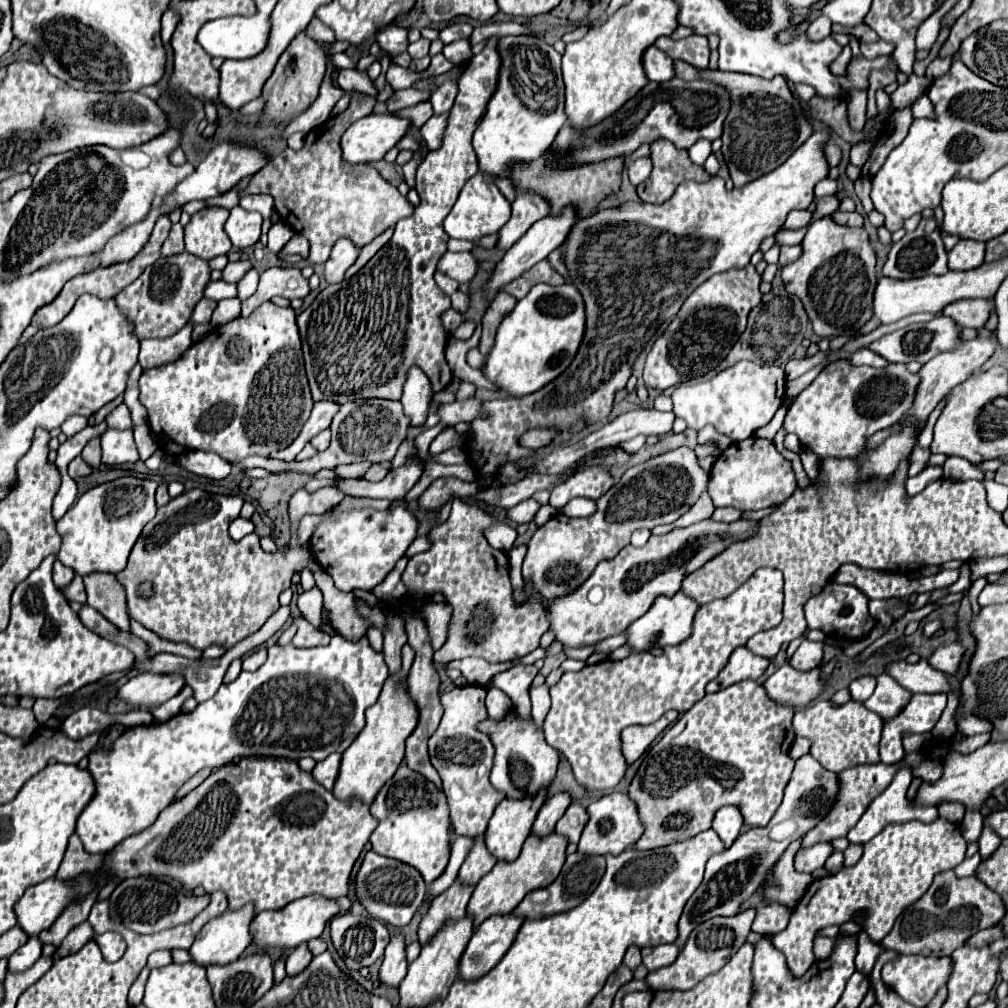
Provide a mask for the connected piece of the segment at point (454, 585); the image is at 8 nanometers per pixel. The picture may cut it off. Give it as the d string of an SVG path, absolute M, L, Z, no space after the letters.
M455 499L449 519L429 533L433 543L431 549L411 557L403 571L409 599L423 599L433 591L441 591L447 603L453 605L449 639L439 651L435 651L435 661L441 665L463 657L483 657L491 663L515 661L535 651L541 635L549 631L549 621L539 605L541 595L535 593L535 589L525 585L525 591L535 599L521 607L513 603L509 559L503 551L495 551L483 537L483 529L493 523L495 519L485 513L481 505Z

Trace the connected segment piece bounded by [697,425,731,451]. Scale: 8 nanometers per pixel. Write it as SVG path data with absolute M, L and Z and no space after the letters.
M707 425L705 429L701 429L701 431L697 433L697 443L699 443L699 445L703 445L709 441L717 443L718 448L722 451L731 445L722 444L725 441L725 436L718 433L714 427Z

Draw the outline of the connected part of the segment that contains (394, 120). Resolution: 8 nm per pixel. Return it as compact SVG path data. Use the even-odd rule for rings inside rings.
M377 102L373 113L355 121L341 139L343 157L349 163L371 163L395 147L407 133L411 121L391 115L384 102ZM385 113L385 115L377 115Z

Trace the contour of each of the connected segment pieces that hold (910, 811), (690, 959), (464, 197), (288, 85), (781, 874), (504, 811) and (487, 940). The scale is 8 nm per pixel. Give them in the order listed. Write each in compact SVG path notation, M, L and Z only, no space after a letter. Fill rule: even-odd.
M899 761L899 771L897 771L897 775L893 777L891 785L869 805L869 809L863 813L863 817L859 819L859 823L847 833L847 841L849 841L849 843L863 845L863 843L867 843L873 835L881 833L883 827L889 825L889 823L905 823L905 821L913 821L913 819L919 819L919 821L926 823L935 821L939 817L937 807L915 807L915 805L911 805L911 803L907 801L905 793L907 793L909 785L911 785L911 769L909 769L903 761Z
M747 909L739 915L733 915L733 917L713 917L701 925L697 925L683 951L679 953L677 961L665 969L657 969L653 973L649 973L645 977L645 981L649 981L651 989L659 991L659 989L691 989L693 985L697 985L705 975L711 975L715 971L719 971L735 953L737 949L745 943L747 935L751 933L751 923L755 919L755 911L753 909Z
M477 173L461 189L461 195L459 195L457 203L453 205L449 217L445 219L445 231L447 231L449 237L477 241L477 239L481 239L485 235L497 233L509 221L509 217L511 217L511 203L501 195L497 185L487 183L485 179L489 179L489 177L485 177L483 173Z
M301 31L289 43L289 47L283 51L273 75L269 77L269 81L263 87L261 97L267 101L267 105L265 105L267 117L275 119L275 121L285 121L289 117L303 113L317 99L319 85L325 75L325 65L327 65L327 57L325 57L323 45L315 39L311 39L305 31Z
M803 838L792 842L775 865L773 879L765 885L767 901L777 901L787 907L795 907L805 895L813 877L807 873L797 873L793 869L793 855L800 849Z
M547 787L537 795L537 797L527 797L525 801L513 801L509 797L505 797L491 821L489 821L489 827L485 831L485 843L487 843L487 849L499 859L507 859L507 861L513 861L531 827L533 827L533 821L541 809L541 805L545 803L545 795L547 795Z
M515 913L493 915L483 921L473 933L461 957L459 977L465 981L473 981L491 971L513 945L523 921L525 917Z

